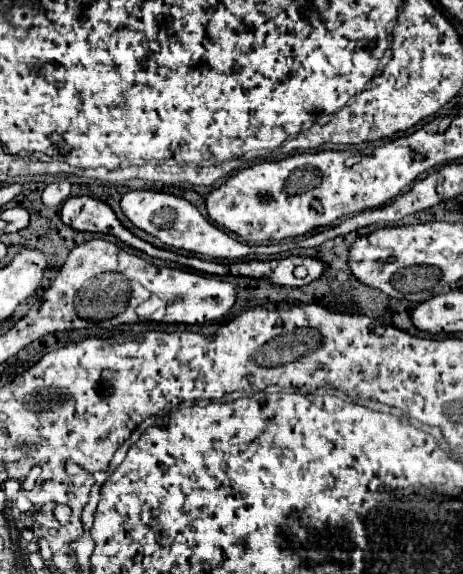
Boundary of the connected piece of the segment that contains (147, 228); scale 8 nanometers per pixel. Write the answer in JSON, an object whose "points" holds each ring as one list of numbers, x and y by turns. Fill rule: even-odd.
{"points":[[129,190,121,198,121,212,131,220,131,224,157,240,161,240,169,248,187,250,205,258,227,258,227,260,243,260,257,254,273,254,271,246,251,246,239,240,229,238,223,230,219,230,213,222,203,218,199,210,187,200,153,190]]}

